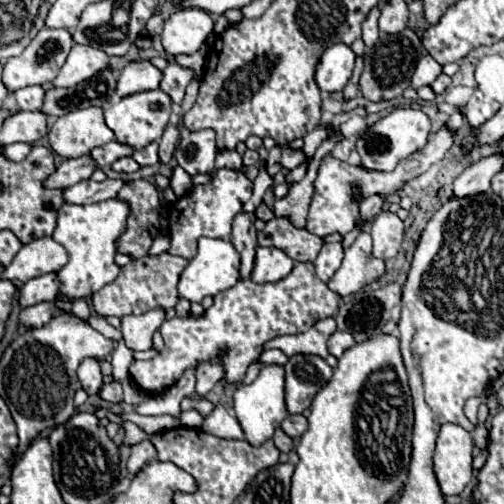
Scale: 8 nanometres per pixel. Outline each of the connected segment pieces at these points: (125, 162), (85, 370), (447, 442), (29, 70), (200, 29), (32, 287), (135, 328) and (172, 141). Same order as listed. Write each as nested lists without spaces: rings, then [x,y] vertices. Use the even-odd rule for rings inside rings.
[[[121,157],[111,165],[111,169],[117,173],[135,173],[139,169],[139,165],[137,165],[137,161],[133,161],[133,157]]]
[[[85,359],[85,361],[79,365],[77,375],[79,375],[79,381],[81,381],[83,389],[87,391],[87,395],[99,395],[99,393],[101,393],[103,375],[101,375],[101,369],[99,369],[99,361]]]
[[[443,425],[433,453],[433,467],[443,495],[459,495],[473,479],[473,439],[459,425]]]
[[[43,27],[35,39],[25,47],[25,51],[19,55],[19,57],[11,57],[7,63],[5,63],[5,69],[3,69],[3,85],[7,87],[7,91],[17,91],[17,89],[23,89],[23,87],[31,87],[31,85],[45,85],[45,83],[51,83],[59,69],[63,67],[69,51],[73,47],[73,37],[67,29],[49,29],[49,27]]]
[[[191,7],[175,11],[163,25],[161,43],[167,55],[191,55],[195,53],[213,31],[213,19],[203,9]]]
[[[47,273],[41,277],[35,277],[27,281],[19,291],[19,303],[21,307],[31,307],[43,301],[53,301],[59,293],[59,281],[55,273]]]
[[[161,309],[147,311],[143,315],[125,315],[121,319],[121,333],[125,345],[131,351],[147,351],[153,347],[153,333],[163,323],[165,313]]]
[[[169,123],[169,125],[165,127],[163,137],[159,139],[159,161],[161,161],[163,165],[167,165],[167,163],[171,161],[173,151],[175,151],[175,145],[177,145],[177,139],[179,139],[179,131],[177,131],[175,125]]]

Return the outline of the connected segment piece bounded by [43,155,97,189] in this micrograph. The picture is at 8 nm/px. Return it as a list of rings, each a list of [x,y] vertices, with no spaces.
[[[89,155],[77,157],[77,159],[65,159],[45,181],[45,189],[65,189],[69,185],[75,185],[83,179],[89,179],[97,165],[93,165],[93,159]]]

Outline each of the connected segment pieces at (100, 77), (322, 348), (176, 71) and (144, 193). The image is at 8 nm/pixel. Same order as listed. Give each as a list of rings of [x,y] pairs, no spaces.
[[[105,69],[91,77],[89,81],[83,81],[75,87],[69,89],[47,89],[45,103],[43,103],[43,113],[61,117],[69,111],[85,109],[91,105],[97,105],[101,109],[111,107],[115,101],[115,73],[111,69]]]
[[[329,317],[329,319],[321,319],[317,321],[309,331],[305,333],[299,333],[297,337],[277,337],[277,341],[271,341],[267,347],[277,347],[281,349],[287,357],[293,357],[293,355],[317,355],[317,357],[323,357],[327,359],[329,351],[327,351],[327,339],[329,335],[335,331],[335,319]]]
[[[169,63],[167,69],[163,71],[163,79],[159,87],[173,99],[173,103],[181,103],[185,95],[185,87],[189,85],[191,79],[193,79],[191,71],[179,67],[177,63]]]
[[[145,179],[125,181],[115,199],[129,205],[127,227],[117,239],[117,251],[133,259],[145,257],[159,235],[159,191]]]

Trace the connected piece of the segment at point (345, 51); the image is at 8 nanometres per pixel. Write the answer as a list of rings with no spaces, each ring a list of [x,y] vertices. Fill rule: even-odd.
[[[345,43],[331,45],[323,53],[317,73],[315,73],[319,89],[329,91],[329,93],[341,91],[351,77],[353,63],[355,63],[355,53],[351,51],[349,45],[345,45]]]

